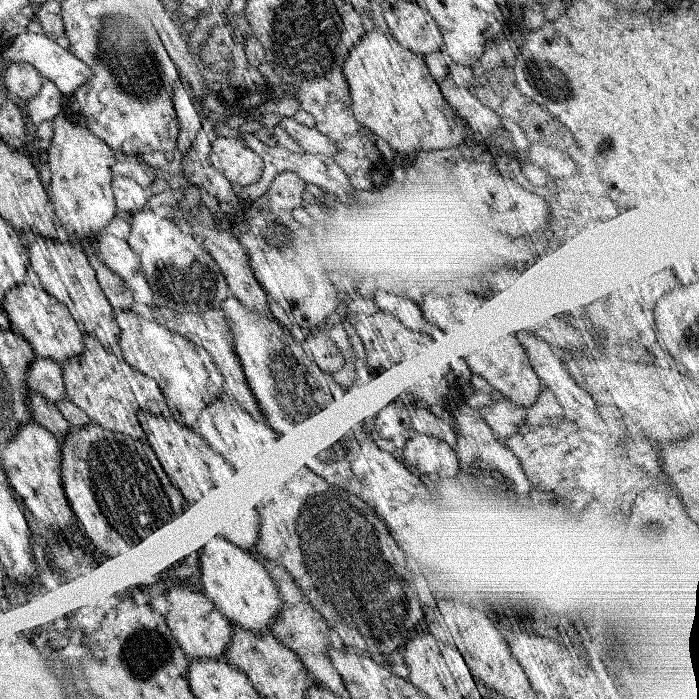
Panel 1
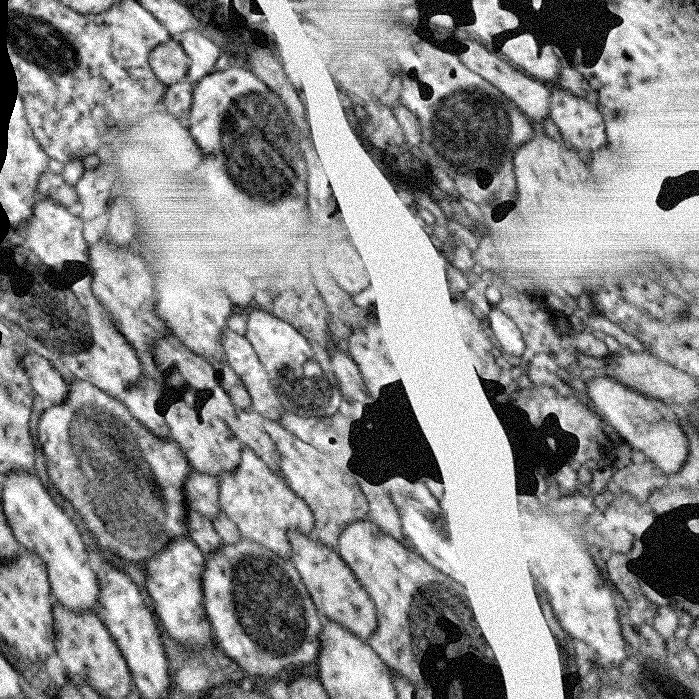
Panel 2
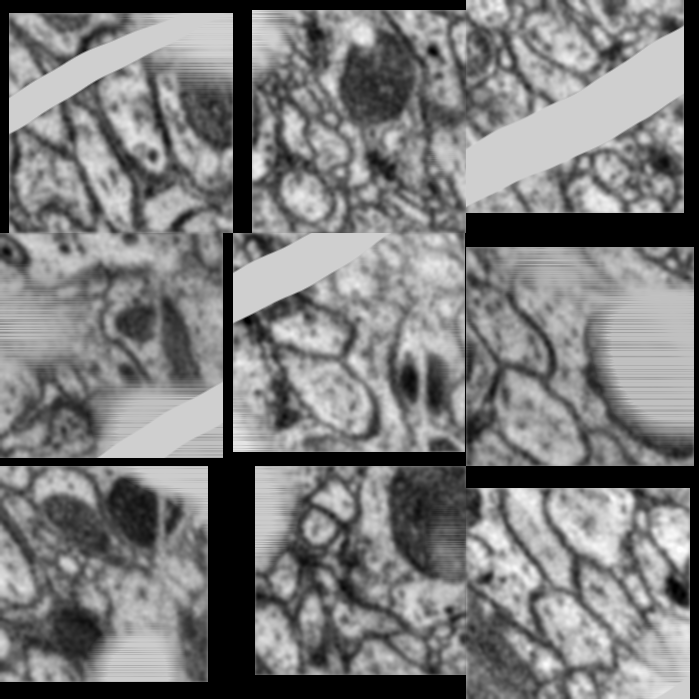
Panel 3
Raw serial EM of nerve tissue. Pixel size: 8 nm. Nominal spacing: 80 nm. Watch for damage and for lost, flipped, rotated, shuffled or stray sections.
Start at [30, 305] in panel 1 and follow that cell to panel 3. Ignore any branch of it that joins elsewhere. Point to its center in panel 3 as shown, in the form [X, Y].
[583, 641]

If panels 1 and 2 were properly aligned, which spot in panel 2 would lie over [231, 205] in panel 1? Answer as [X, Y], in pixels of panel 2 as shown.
[341, 311]

